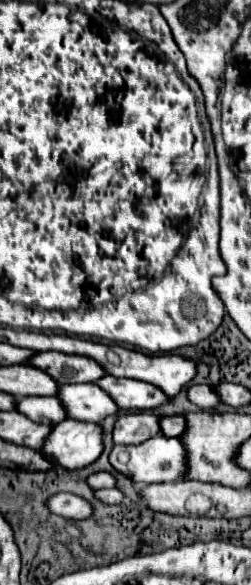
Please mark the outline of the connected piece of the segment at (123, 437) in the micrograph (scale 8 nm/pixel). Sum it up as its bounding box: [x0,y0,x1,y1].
[114,411,162,445]

